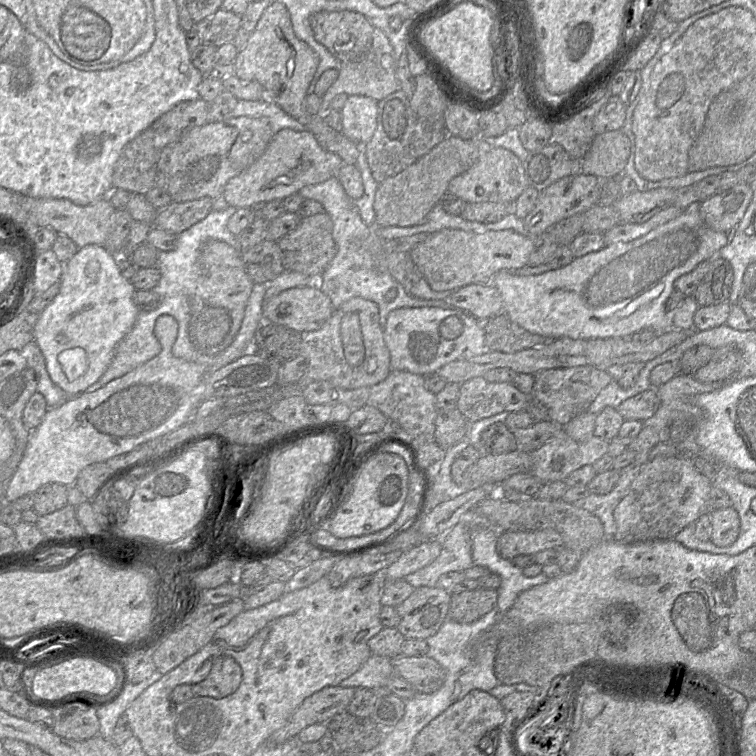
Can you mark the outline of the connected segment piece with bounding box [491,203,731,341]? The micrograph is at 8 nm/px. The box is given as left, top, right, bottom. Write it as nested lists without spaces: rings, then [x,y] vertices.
[[[699,203],[690,205],[687,209],[675,219],[660,225],[647,233],[646,235],[630,242],[618,242],[606,245],[602,249],[590,252],[582,257],[574,258],[571,263],[559,269],[550,270],[539,275],[522,276],[514,274],[508,270],[497,272],[491,283],[498,289],[503,299],[503,312],[508,317],[527,331],[543,336],[547,341],[560,338],[571,339],[596,339],[596,338],[630,338],[630,336],[642,329],[651,329],[657,335],[662,335],[672,329],[670,314],[666,310],[666,302],[674,291],[674,282],[687,273],[690,273],[695,267],[703,261],[711,261],[730,240],[730,234],[716,231],[706,225],[699,212]]]

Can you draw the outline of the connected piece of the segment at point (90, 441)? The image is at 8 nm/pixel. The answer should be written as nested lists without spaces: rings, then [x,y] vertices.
[[[161,315],[154,326],[162,346],[157,356],[98,390],[83,392],[49,408],[38,427],[29,432],[22,459],[6,485],[4,503],[11,504],[49,483],[71,486],[88,465],[127,453],[191,420],[192,413],[205,400],[206,367],[171,353],[177,333],[177,321],[170,315]]]

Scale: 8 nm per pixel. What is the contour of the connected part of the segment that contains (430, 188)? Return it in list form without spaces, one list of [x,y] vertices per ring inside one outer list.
[[[508,128],[501,136],[488,139],[464,140],[447,135],[426,155],[400,173],[378,184],[374,200],[375,226],[407,227],[421,225],[426,222],[430,211],[447,194],[449,182],[476,163],[483,151],[483,147],[507,149],[514,153],[521,162],[526,160],[529,153],[520,141],[519,128]]]

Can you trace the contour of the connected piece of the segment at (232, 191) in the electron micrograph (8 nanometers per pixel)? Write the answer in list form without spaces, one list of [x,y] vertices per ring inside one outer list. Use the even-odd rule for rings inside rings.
[[[282,129],[274,134],[263,154],[252,165],[228,181],[222,196],[228,206],[237,209],[252,208],[258,203],[272,200],[284,200],[305,186],[336,176],[343,164],[338,155],[324,150],[308,129]]]

